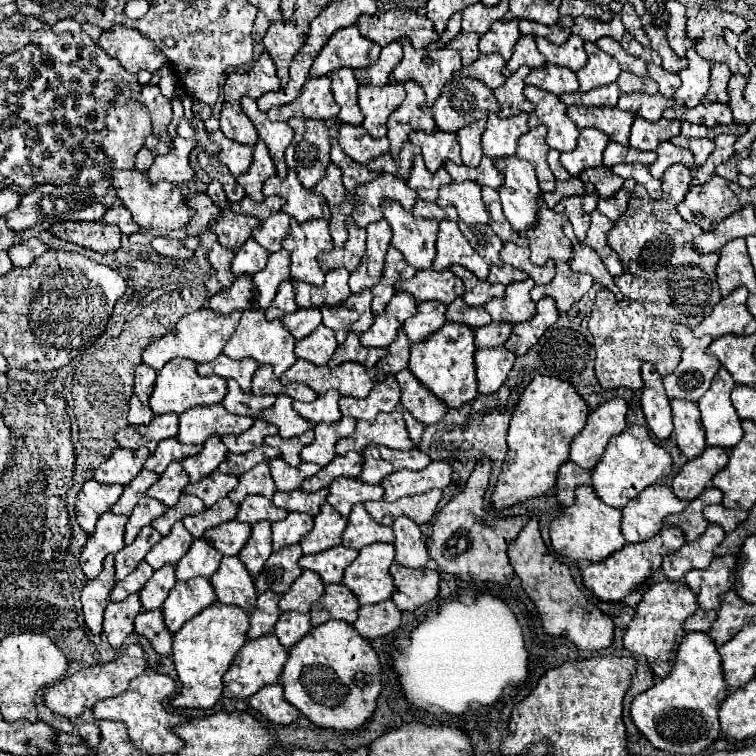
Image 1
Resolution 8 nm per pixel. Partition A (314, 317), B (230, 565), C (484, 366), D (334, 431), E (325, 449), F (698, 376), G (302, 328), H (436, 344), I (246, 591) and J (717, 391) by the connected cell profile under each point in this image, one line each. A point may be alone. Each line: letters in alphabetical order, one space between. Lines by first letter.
A G
B I
C
D E
F
H
J

